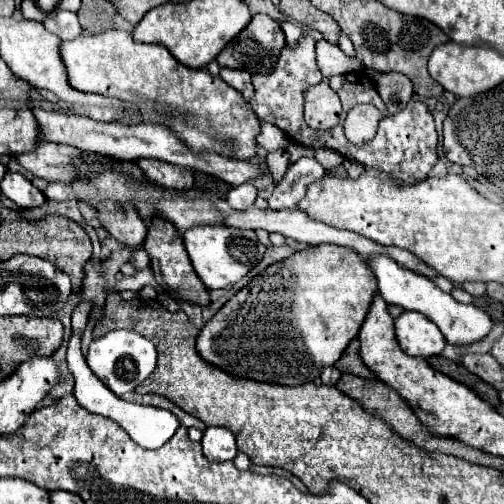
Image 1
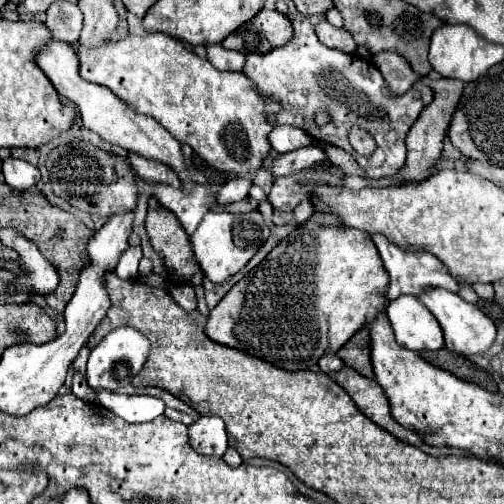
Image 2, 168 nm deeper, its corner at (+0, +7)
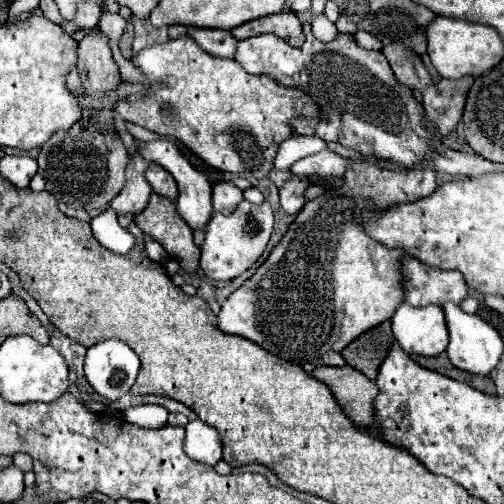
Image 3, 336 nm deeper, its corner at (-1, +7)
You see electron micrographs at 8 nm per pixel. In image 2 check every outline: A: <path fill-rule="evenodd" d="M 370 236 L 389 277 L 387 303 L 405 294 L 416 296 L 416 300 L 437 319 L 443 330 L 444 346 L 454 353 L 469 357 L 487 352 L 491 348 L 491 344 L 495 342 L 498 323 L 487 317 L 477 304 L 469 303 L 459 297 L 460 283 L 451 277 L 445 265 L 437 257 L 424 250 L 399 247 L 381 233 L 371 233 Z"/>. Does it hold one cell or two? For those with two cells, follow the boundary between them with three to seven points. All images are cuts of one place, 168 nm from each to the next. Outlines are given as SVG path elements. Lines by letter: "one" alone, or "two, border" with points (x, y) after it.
A: two, border (457, 293), (440, 286), (431, 286), (426, 287), (415, 295)

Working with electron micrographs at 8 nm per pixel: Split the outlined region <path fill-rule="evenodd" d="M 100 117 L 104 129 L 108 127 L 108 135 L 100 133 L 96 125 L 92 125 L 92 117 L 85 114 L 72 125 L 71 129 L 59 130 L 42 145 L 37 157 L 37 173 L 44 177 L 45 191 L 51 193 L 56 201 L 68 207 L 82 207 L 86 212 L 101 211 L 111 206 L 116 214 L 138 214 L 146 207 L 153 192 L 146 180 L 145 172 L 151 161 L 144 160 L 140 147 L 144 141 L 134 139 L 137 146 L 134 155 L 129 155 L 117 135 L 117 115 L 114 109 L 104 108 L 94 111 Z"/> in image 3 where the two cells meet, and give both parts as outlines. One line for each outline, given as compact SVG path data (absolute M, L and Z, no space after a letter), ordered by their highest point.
M104 108L94 111L100 117L108 135L100 133L92 125L92 117L85 114L72 125L71 129L59 130L42 145L37 157L37 173L44 177L45 191L51 193L56 201L68 207L82 207L86 212L105 210L112 199L125 185L125 167L129 161L128 151L117 135L117 115L114 109Z
M134 139L137 146L134 155L129 155L129 161L125 167L125 185L120 193L112 199L111 209L116 214L138 214L146 207L153 192L152 186L146 180L145 172L151 161L144 160L140 154L140 147L145 145L144 141Z

